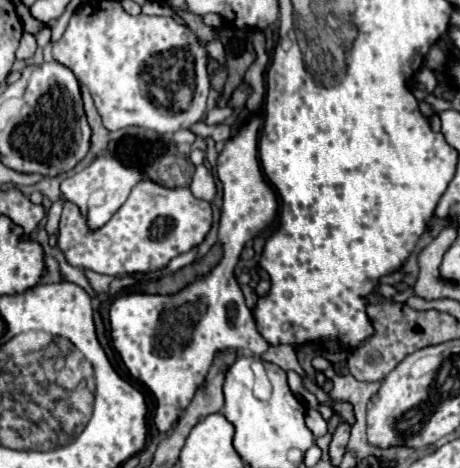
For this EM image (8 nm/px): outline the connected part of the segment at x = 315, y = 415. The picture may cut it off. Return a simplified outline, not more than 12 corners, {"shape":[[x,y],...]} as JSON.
{"shape":[[314,408],[306,412],[306,426],[316,438],[328,432],[326,420]]}

